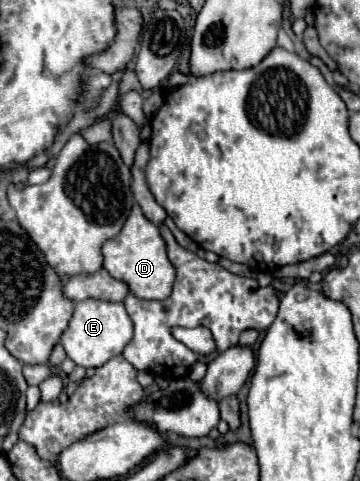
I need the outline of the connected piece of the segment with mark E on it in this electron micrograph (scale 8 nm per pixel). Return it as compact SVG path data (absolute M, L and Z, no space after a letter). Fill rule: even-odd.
M81 300L75 304L73 318L67 330L61 336L61 344L67 356L83 368L97 368L107 360L119 356L127 342L133 338L133 322L129 320L123 302L107 302L107 300Z

